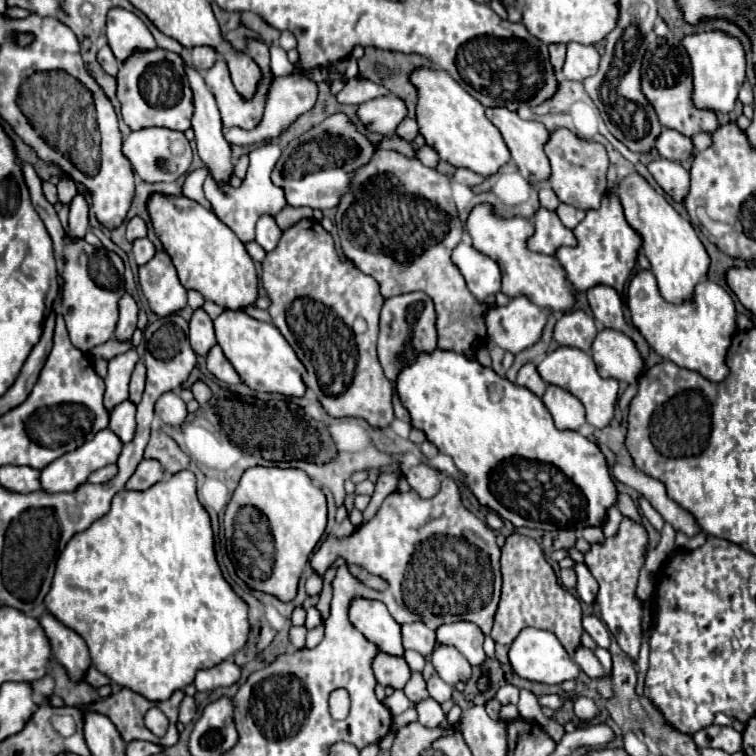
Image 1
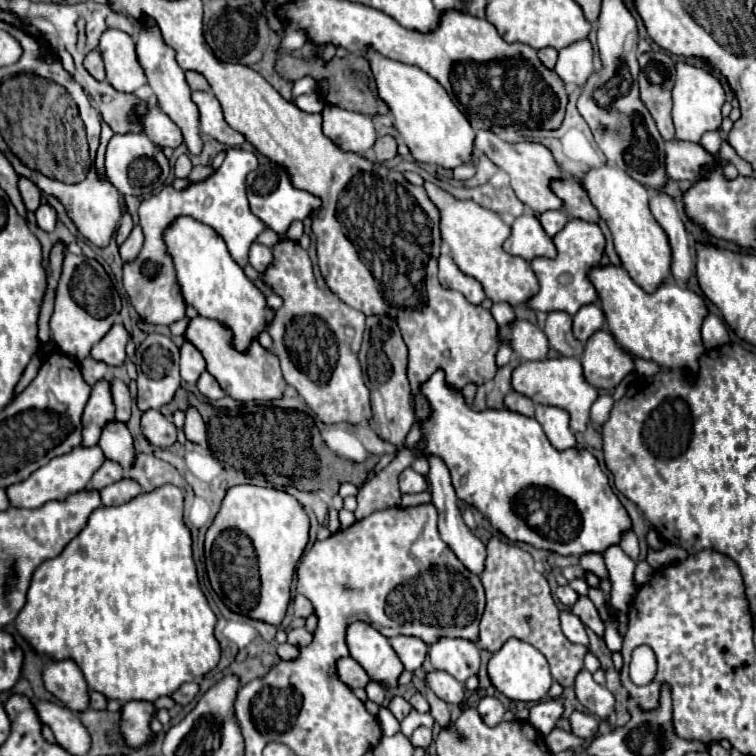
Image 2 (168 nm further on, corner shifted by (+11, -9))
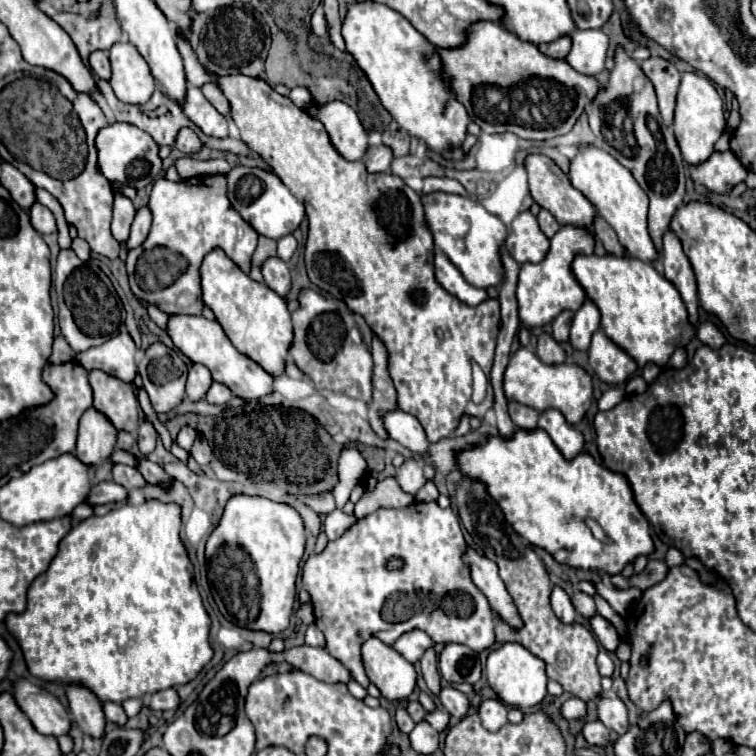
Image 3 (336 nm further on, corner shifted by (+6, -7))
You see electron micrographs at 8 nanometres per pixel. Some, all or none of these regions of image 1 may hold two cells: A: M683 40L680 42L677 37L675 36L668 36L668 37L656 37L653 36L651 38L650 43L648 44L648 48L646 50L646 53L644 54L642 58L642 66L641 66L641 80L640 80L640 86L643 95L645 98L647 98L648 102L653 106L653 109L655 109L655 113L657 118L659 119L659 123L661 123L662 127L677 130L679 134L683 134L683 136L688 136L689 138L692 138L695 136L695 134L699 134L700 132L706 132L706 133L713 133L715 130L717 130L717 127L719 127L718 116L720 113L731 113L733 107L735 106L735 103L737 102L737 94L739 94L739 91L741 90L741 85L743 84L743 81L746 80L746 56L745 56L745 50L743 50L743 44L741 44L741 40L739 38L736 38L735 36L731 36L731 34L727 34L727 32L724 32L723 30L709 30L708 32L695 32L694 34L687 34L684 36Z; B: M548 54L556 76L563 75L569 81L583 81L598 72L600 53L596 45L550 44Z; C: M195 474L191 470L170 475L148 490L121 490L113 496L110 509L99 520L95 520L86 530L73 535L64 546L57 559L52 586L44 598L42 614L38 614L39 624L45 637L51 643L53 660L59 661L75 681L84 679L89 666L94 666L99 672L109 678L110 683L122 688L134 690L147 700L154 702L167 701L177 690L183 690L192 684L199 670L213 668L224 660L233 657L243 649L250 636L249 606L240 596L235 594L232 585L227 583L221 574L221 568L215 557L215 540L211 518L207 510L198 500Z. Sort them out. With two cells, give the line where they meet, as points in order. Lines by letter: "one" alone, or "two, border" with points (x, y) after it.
A: two, border (682, 41), (691, 66), (692, 101), (698, 107), (713, 109), (718, 114)
B: two, border (566, 44), (564, 59), (561, 74)
C: two, border (43, 610), (45, 609), (54, 615), (82, 638), (86, 643), (92, 664)

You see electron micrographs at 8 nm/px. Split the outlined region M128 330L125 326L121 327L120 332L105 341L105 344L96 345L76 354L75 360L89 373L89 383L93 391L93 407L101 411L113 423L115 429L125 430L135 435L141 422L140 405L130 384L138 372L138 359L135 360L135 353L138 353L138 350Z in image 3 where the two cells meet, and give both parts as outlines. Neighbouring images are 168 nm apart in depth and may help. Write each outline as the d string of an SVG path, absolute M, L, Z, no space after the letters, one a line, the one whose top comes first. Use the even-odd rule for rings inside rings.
M125 326L121 327L120 332L105 344L76 354L75 360L87 372L98 369L131 384L138 372L138 359L135 360L138 350L128 330Z
M98 369L88 373L93 391L93 407L101 411L115 429L135 435L141 422L140 405L131 385Z

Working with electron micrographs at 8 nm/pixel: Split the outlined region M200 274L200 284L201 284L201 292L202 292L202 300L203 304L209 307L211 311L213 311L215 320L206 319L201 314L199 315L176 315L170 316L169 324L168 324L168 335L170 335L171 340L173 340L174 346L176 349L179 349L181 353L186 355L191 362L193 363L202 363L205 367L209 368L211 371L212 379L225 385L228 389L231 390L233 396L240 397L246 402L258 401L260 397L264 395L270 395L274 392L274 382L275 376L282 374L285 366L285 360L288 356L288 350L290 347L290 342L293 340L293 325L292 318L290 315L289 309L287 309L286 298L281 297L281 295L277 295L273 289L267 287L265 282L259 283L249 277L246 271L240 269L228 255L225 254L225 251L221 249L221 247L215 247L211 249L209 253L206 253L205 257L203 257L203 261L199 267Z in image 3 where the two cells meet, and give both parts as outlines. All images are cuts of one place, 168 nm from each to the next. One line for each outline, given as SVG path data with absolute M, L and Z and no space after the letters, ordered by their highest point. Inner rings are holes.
M221 247L211 249L199 267L203 304L213 311L229 341L273 376L282 374L293 340L293 325L286 298L277 295L265 282L259 283L240 269Z
M201 314L170 316L167 331L176 349L191 362L202 363L209 368L213 380L227 386L233 396L240 397L245 403L258 401L260 397L274 392L275 376L237 351L216 320L206 319Z

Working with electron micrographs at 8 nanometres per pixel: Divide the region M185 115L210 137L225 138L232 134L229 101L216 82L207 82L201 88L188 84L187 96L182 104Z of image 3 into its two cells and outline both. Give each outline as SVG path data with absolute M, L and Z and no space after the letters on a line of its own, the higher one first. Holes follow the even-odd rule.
M207 82L201 87L201 91L205 98L219 113L230 118L230 105L229 101L224 97L221 89L217 88L216 82Z
M188 84L187 96L182 104L185 115L198 125L200 131L210 137L225 138L232 134L231 120L219 113L203 95L201 88Z

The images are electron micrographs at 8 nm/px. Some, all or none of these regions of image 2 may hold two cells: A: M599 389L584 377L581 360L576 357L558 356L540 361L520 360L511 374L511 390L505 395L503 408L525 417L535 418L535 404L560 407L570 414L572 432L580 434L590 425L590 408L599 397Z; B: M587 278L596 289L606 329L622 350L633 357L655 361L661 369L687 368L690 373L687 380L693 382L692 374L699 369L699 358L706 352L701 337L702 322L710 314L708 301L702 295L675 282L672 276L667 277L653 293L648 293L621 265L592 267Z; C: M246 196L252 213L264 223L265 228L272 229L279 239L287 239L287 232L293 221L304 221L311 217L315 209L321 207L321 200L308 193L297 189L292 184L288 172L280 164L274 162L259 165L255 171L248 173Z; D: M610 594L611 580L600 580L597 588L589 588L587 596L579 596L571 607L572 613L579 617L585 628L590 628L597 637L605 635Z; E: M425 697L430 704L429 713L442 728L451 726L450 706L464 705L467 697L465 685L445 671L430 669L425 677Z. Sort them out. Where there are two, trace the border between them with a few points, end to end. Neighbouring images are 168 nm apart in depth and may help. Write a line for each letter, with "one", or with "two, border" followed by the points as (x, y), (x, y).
A: two, border (511, 390), (523, 394), (534, 404)
B: one
C: one
D: two, border (587, 595), (596, 607), (599, 616), (605, 622)
E: two, border (427, 688), (439, 697), (450, 705)

